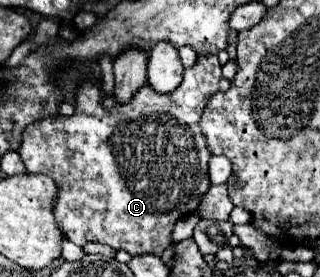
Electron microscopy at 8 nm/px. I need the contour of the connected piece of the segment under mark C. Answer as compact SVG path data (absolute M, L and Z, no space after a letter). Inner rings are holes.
M216 55L200 57L202 61L190 69L184 69L184 79L174 93L154 93L154 89L150 89L146 83L130 103L118 103L114 93L106 93L102 89L102 83L84 81L76 87L74 113L70 117L54 115L44 119L42 125L28 125L24 129L18 153L26 165L26 173L44 173L54 179L58 187L54 217L66 239L74 241L76 245L100 241L112 249L124 249L130 255L162 255L162 251L172 243L170 235L174 223L190 215L210 187L210 153L206 149L204 135L198 129L198 121L208 97L218 91L222 65ZM124 121L126 139L110 139L116 127Z

